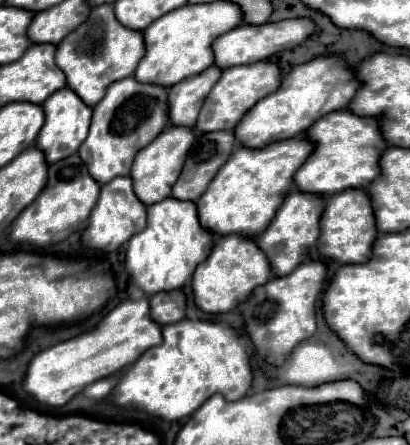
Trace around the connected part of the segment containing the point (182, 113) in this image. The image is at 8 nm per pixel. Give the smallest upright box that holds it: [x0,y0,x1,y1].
[168,65,222,125]

